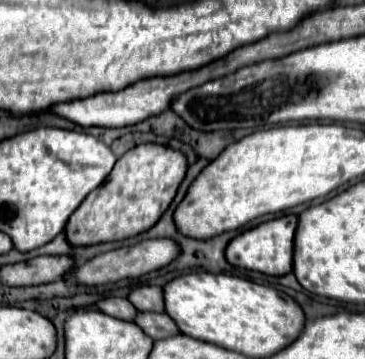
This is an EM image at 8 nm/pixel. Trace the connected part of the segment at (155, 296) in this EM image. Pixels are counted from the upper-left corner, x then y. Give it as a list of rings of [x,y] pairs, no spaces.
[[[153,285],[137,287],[129,293],[129,301],[137,307],[137,311],[155,311],[155,313],[165,311],[161,287],[153,287]]]

